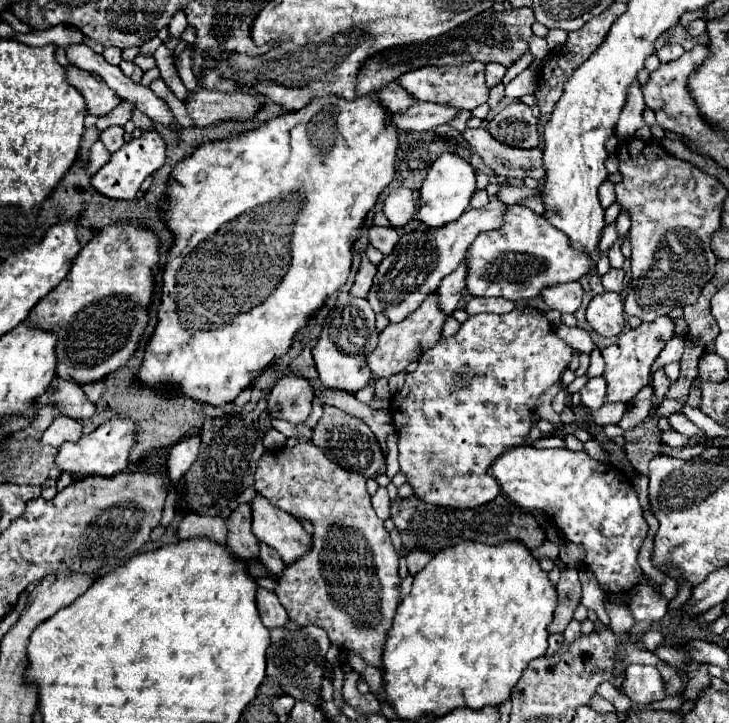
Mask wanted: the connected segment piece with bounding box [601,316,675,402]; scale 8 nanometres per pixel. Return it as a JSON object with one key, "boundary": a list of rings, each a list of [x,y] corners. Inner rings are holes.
{"boundary":[[[661,316],[661,318],[655,318],[653,322],[643,322],[639,328],[633,328],[625,334],[621,334],[617,338],[615,344],[607,346],[601,354],[605,358],[605,372],[603,372],[603,378],[607,380],[607,400],[605,402],[631,402],[631,398],[651,382],[651,364],[655,362],[655,358],[659,356],[659,352],[663,350],[663,346],[675,336],[675,322],[669,318],[669,316]]]}

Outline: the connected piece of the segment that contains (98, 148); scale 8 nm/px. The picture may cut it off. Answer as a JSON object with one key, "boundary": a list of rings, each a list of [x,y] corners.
{"boundary":[[[97,140],[93,146],[91,146],[91,154],[89,154],[89,174],[95,174],[101,166],[105,166],[109,162],[109,156],[111,152],[105,148],[105,144],[101,140]]]}

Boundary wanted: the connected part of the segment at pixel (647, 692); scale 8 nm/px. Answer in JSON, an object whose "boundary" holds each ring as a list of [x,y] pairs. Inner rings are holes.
{"boundary":[[[627,666],[623,694],[627,694],[639,706],[649,706],[667,698],[667,686],[655,666]]]}

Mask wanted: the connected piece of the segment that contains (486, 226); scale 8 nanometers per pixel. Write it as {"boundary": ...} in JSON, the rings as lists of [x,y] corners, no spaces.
{"boundary":[[[493,196],[483,208],[471,208],[463,212],[459,220],[445,224],[443,228],[401,232],[395,250],[389,256],[385,256],[383,262],[377,266],[377,274],[373,278],[373,286],[367,296],[371,308],[375,312],[383,312],[391,322],[405,320],[413,310],[419,308],[419,304],[431,292],[439,288],[441,280],[459,266],[459,262],[467,254],[467,248],[471,246],[471,242],[479,232],[495,230],[503,224],[503,216],[507,208],[509,206],[505,202]]]}

